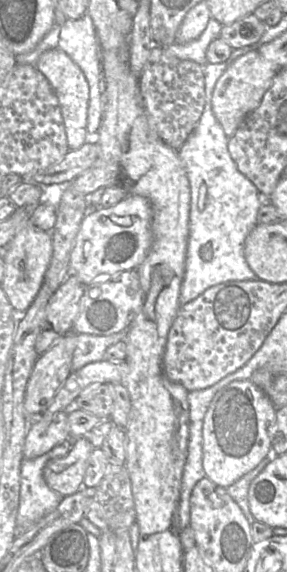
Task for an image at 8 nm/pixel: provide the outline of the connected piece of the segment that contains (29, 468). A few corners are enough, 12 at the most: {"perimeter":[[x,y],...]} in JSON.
{"perimeter":[[65,442],[22,459],[17,534],[29,531],[64,498],[47,485],[49,460],[70,452]]}

